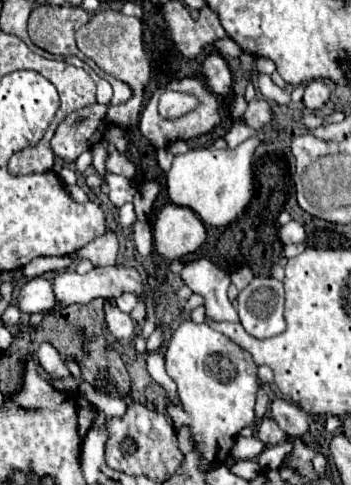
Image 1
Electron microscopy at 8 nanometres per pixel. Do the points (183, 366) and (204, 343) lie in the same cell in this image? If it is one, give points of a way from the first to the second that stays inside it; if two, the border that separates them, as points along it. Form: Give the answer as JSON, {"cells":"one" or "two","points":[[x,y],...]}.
{"cells":"one","points":[[185,355]]}

